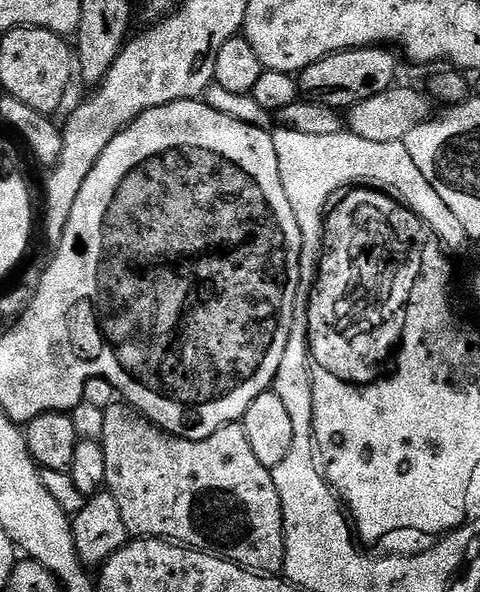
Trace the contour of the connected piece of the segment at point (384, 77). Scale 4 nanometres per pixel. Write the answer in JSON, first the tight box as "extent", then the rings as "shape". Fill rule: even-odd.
{"extent":[298,46,397,110],"shape":[[[373,46],[348,48],[345,52],[324,56],[298,73],[300,96],[337,110],[347,110],[358,102],[366,102],[366,98],[374,98],[374,94],[382,94],[397,83],[395,55],[397,53],[391,47]]]}

